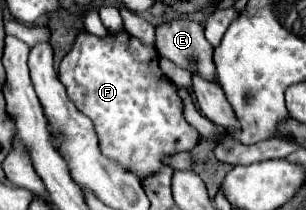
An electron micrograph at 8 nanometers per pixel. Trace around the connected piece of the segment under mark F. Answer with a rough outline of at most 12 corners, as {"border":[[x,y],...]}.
{"border":[[81,30],[59,80],[141,180],[201,138],[155,46]]}

